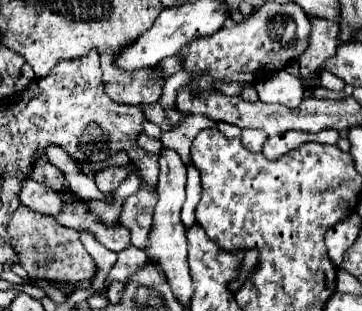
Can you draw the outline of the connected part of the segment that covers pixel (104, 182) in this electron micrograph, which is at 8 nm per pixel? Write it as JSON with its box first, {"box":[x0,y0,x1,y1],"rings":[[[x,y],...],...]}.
{"box":[94,167,131,193],"rings":[[[104,167],[94,174],[94,181],[103,193],[112,193],[131,174],[127,167]]]}

